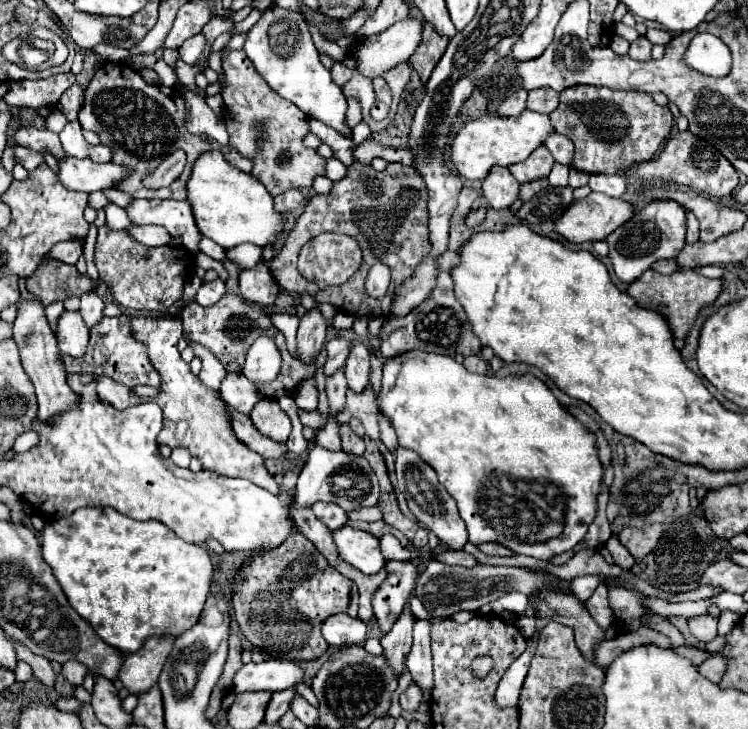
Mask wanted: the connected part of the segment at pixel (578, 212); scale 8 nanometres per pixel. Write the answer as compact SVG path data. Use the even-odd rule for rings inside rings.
M588 194L582 200L576 200L570 210L556 222L556 232L560 232L564 238L570 242L596 242L596 240L606 240L608 234L612 234L616 228L626 224L634 216L634 206L622 198L610 198L604 194Z

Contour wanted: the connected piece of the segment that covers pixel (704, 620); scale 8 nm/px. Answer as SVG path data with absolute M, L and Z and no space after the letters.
M708 614L692 618L688 622L688 626L690 626L690 634L694 638L698 638L700 642L710 642L710 640L714 640L718 636L718 630L716 630L718 628L718 620L708 616Z

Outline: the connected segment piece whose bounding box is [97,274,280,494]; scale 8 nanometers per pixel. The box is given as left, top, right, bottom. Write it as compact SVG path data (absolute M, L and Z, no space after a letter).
M196 274L186 278L182 298L180 298L182 306L178 308L176 314L156 316L156 318L154 316L128 316L130 330L132 330L134 338L146 346L150 364L156 368L156 372L162 378L162 386L160 386L162 392L154 397L134 397L133 399L133 396L130 397L129 395L131 394L129 387L114 382L109 377L101 376L97 380L98 396L102 401L121 410L141 402L158 404L162 408L162 414L164 414L164 420L162 420L164 426L158 434L158 444L168 444L170 448L186 446L194 456L200 458L204 470L214 470L218 474L226 474L232 478L246 478L246 480L254 482L256 486L260 486L272 494L280 494L280 484L264 468L264 458L260 454L256 454L254 450L250 450L248 446L242 446L242 442L238 442L234 438L234 434L230 430L230 422L226 422L228 406L222 402L222 398L218 398L216 390L202 386L200 380L192 374L190 366L180 358L180 352L178 352L178 340L182 338L180 312L194 300L200 284L202 284L202 280Z

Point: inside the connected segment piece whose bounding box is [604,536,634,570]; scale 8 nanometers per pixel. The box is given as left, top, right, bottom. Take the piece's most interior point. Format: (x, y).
(622, 557)

